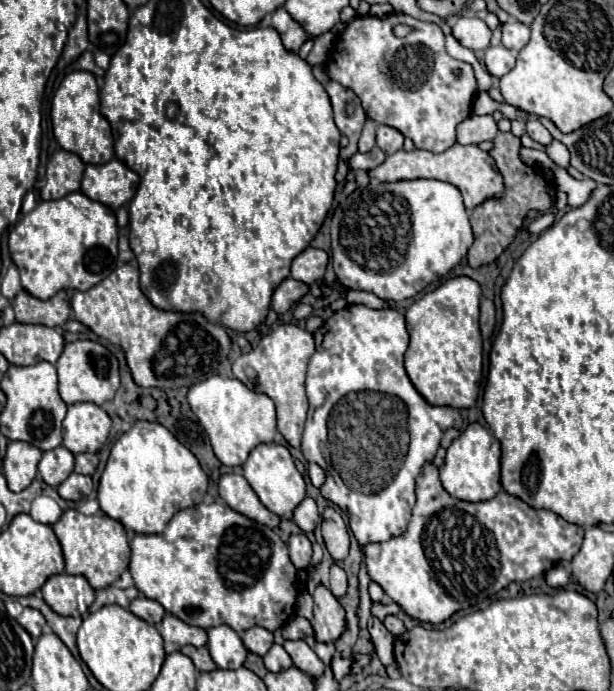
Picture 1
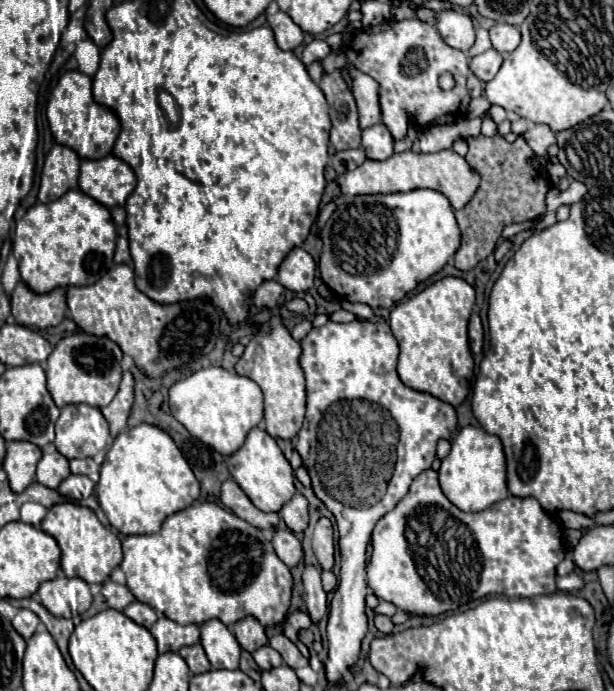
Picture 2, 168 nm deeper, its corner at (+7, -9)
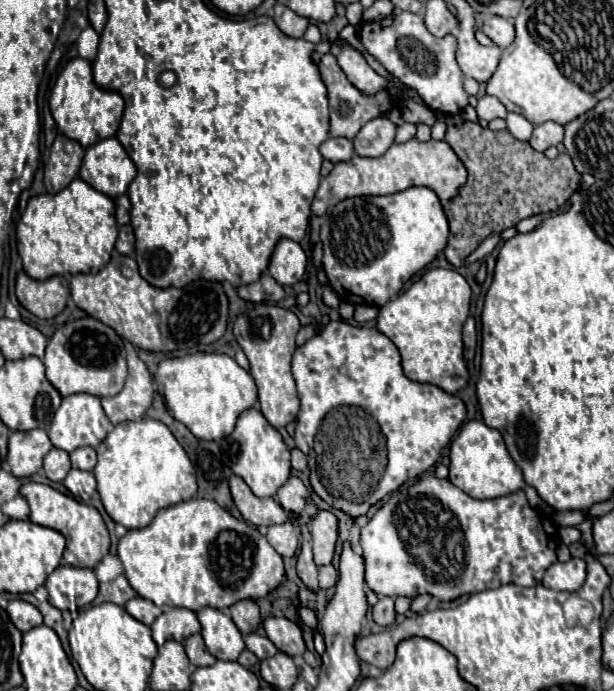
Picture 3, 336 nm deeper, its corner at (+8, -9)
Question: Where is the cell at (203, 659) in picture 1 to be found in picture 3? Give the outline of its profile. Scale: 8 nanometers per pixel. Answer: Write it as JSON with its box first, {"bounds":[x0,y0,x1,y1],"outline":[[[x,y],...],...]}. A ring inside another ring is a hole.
{"bounds":[183,633,217,667],"outline":[[[199,633],[191,635],[189,639],[185,639],[185,641],[183,641],[183,647],[185,647],[185,653],[187,653],[189,661],[191,661],[195,667],[205,667],[205,665],[211,665],[211,663],[217,661],[217,659],[207,651],[207,647],[205,647],[205,643],[203,643],[203,639],[201,639]]]}

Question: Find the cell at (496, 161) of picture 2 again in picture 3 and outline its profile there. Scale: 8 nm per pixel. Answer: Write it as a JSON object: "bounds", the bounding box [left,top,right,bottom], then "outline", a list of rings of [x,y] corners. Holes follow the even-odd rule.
{"bounds":[445,121,579,267],"outline":[[[465,121],[461,127],[449,125],[445,141],[469,171],[469,179],[459,195],[445,205],[451,229],[445,257],[453,267],[463,267],[465,259],[493,231],[501,233],[525,217],[551,213],[579,189],[579,173],[567,153],[559,153],[557,159],[547,159],[543,153],[531,149],[527,141],[515,139],[507,129],[491,131]]]}

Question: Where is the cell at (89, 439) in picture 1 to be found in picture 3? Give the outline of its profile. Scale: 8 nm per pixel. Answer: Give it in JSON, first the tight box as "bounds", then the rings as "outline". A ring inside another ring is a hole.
{"bounds":[47,393,113,453],"outline":[[[77,393],[77,395],[69,395],[61,401],[61,407],[55,413],[53,423],[47,429],[47,435],[53,443],[53,447],[71,453],[77,447],[97,447],[109,435],[111,429],[113,429],[113,425],[109,423],[109,419],[103,413],[101,399],[87,395],[87,393]]]}

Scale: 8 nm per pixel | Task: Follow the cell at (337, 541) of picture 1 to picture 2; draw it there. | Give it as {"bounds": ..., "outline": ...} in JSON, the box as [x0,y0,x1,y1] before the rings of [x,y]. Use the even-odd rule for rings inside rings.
{"bounds":[312,517,334,569],"outline":[[[320,517],[312,535],[312,549],[322,569],[332,569],[334,565],[334,531],[328,517]]]}

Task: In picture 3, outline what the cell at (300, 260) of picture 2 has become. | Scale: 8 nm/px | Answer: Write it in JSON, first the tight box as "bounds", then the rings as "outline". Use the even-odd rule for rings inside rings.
{"bounds":[269,239,307,285],"outline":[[[281,239],[269,261],[269,275],[281,285],[295,285],[301,281],[307,269],[307,255],[299,243]]]}

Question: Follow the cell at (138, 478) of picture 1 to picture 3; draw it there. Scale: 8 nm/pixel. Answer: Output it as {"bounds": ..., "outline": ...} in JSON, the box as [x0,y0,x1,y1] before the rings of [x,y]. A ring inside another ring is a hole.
{"bounds":[93,419,197,529],"outline":[[[137,419],[115,425],[115,429],[97,447],[97,465],[93,475],[107,515],[125,529],[141,529],[163,507],[193,499],[197,493],[195,469],[173,437],[167,425],[155,419]]]}

